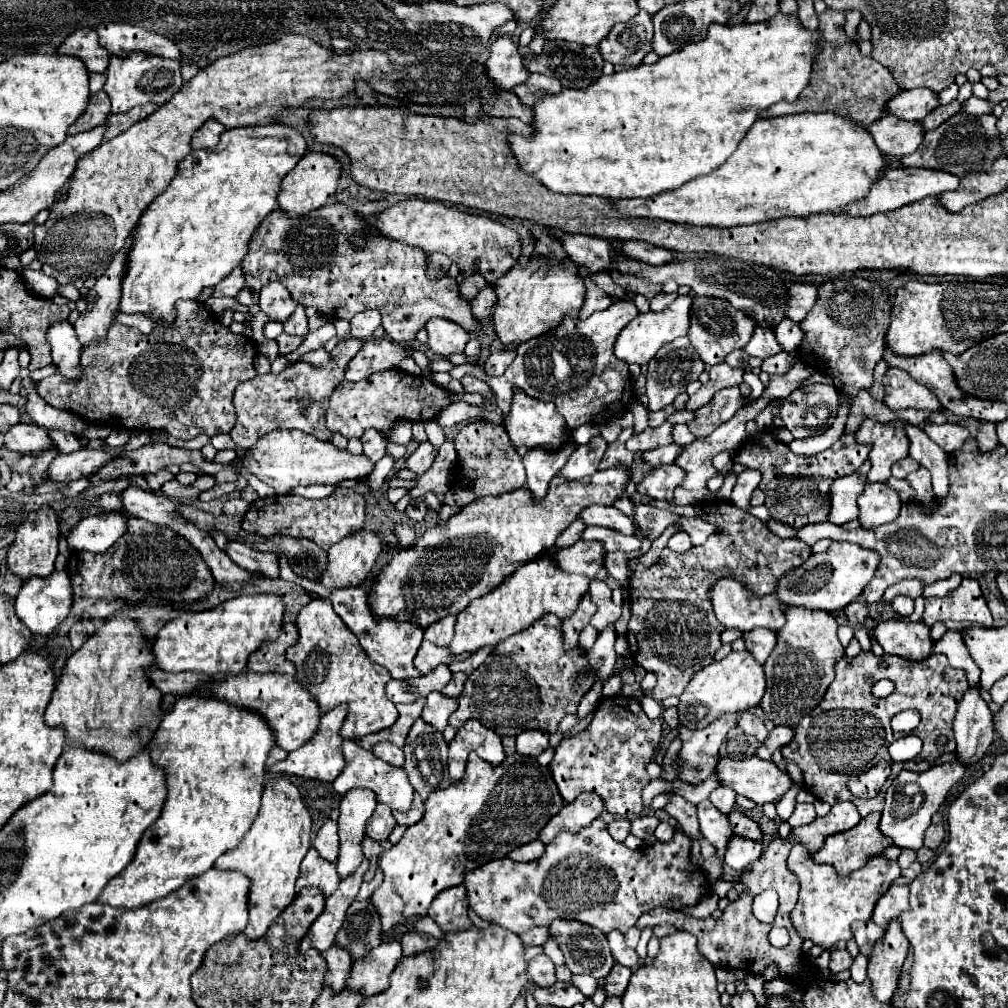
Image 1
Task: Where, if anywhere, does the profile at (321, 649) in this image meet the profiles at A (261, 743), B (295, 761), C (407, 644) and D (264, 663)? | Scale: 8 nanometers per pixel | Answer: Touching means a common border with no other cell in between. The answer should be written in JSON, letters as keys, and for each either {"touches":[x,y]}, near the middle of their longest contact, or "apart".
{"A":"apart","B":{"touches":[344,717]},"C":{"touches":[356,637]},"D":{"touches":[290,660]}}

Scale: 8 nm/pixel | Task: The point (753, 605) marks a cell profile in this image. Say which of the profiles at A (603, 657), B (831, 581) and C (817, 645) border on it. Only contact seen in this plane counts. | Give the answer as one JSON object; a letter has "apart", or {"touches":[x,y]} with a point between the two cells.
{"A":"apart","B":{"touches":[779,599]},"C":{"touches":[785,619]}}

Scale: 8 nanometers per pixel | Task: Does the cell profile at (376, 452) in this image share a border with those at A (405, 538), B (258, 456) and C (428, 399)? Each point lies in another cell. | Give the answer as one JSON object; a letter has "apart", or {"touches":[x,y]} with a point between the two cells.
{"A":"apart","B":{"touches":[368,457]},"C":{"touches":[373,428]}}

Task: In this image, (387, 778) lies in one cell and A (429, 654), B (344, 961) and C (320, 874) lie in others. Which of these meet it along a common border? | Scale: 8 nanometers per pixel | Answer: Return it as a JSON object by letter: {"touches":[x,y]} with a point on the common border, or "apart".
{"A":"apart","B":"apart","C":"apart"}

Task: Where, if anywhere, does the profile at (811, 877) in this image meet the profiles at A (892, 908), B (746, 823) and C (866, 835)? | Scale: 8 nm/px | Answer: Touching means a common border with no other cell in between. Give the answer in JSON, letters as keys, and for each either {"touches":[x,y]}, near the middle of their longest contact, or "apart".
{"A":{"touches":[878,899]},"B":"apart","C":{"touches":[846,873]}}

